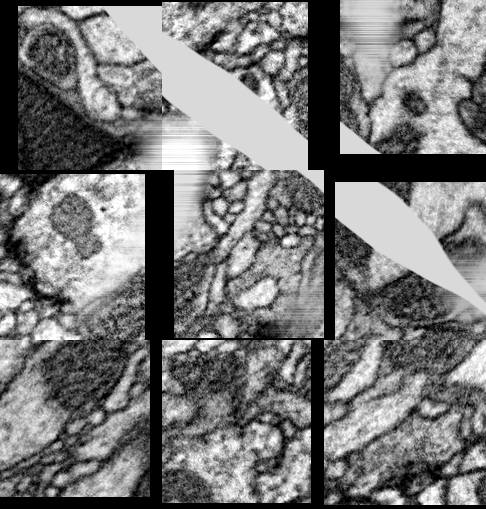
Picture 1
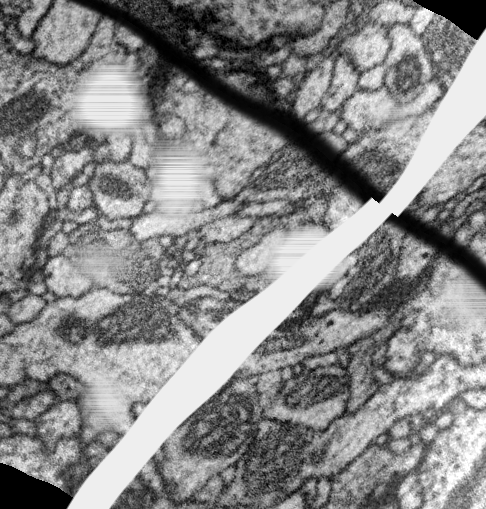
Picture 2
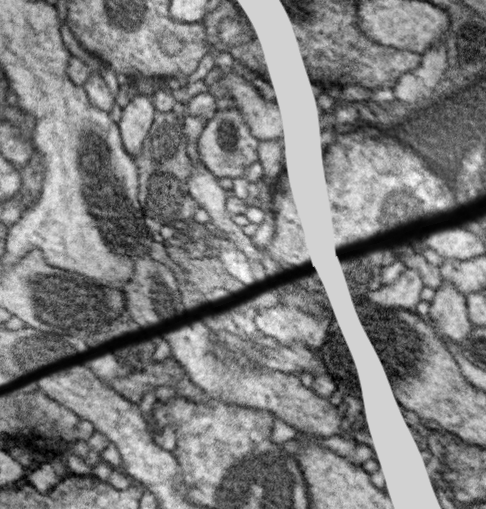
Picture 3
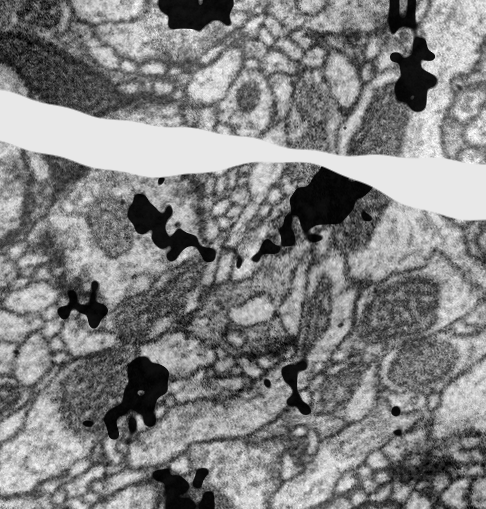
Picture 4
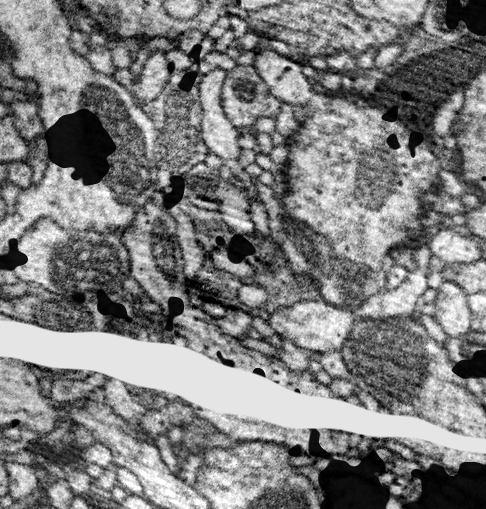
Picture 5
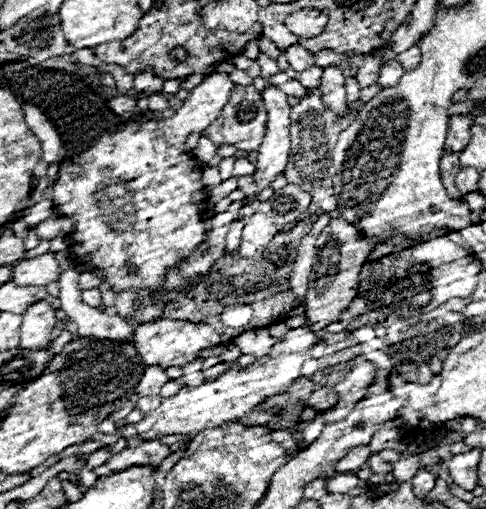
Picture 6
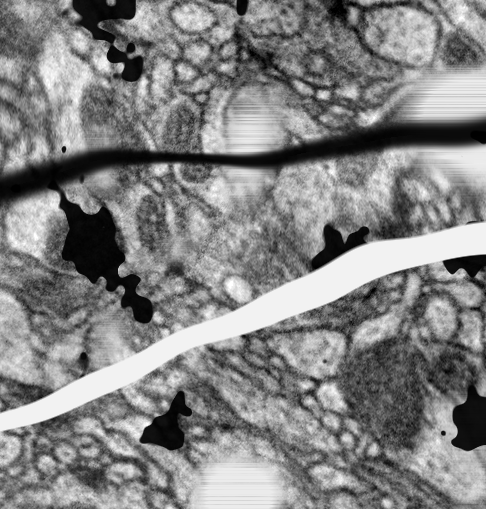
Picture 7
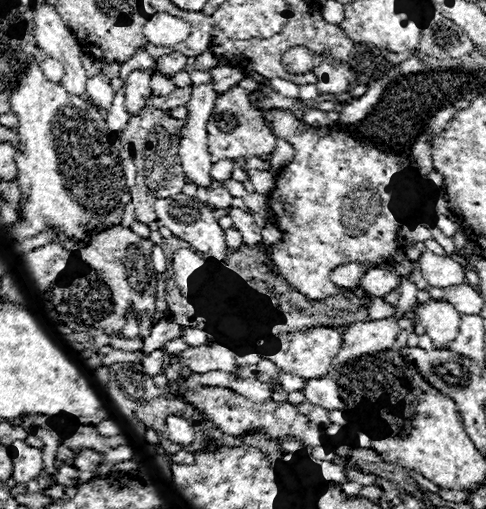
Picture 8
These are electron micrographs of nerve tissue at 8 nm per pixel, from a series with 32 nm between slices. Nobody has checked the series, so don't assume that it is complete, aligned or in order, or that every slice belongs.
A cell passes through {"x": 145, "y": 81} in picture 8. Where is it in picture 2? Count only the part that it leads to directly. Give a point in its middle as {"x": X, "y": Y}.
{"x": 64, "y": 279}

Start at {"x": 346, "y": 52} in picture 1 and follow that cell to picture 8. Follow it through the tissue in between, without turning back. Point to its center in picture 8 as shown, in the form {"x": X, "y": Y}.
{"x": 161, "y": 86}

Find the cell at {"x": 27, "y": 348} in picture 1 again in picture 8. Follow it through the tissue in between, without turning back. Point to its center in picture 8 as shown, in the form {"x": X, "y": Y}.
{"x": 442, "y": 323}

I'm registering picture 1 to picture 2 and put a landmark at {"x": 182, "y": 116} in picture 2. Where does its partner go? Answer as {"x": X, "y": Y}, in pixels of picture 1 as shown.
{"x": 123, "y": 178}

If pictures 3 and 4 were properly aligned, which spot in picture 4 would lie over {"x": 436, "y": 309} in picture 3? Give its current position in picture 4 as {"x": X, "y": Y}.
{"x": 46, "y": 359}

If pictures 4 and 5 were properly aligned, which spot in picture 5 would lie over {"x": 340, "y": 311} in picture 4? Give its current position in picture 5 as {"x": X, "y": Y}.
{"x": 143, "y": 256}

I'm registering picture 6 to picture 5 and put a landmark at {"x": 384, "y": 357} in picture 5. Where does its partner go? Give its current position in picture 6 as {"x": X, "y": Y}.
{"x": 104, "y": 371}

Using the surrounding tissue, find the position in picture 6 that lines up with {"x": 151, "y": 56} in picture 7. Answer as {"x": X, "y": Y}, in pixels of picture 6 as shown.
{"x": 344, "y": 63}

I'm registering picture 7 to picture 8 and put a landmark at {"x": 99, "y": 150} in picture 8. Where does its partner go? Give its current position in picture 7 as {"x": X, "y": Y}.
{"x": 127, "y": 139}

